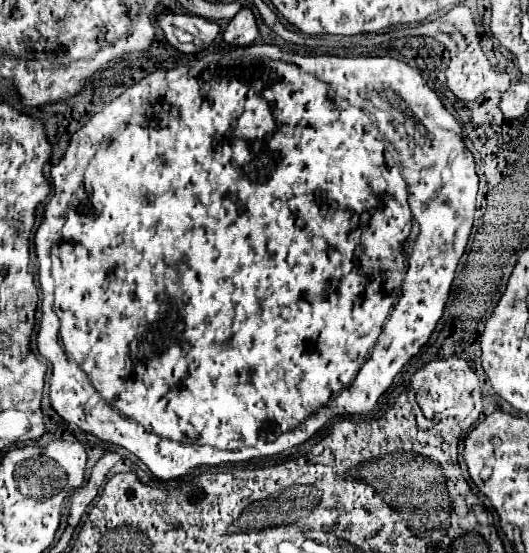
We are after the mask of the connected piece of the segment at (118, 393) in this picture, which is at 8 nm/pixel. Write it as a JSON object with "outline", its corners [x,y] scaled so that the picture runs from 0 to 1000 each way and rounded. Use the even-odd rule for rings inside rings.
{"outline":[[[480,80],[480,81],[473,81],[473,83],[467,83],[467,85],[448,85],[448,87],[442,87],[442,89],[439,89],[439,90],[437,90],[437,92],[435,92],[435,94],[433,94],[433,96],[395,96],[395,99],[388,99],[388,103],[380,103],[380,107],[372,107],[372,110],[365,110],[365,114],[361,114],[361,118],[357,118],[357,116],[353,116],[353,118],[336,118],[336,119],[333,119],[333,121],[331,121],[331,125],[319,125],[319,128],[295,128],[295,130],[293,130],[293,132],[285,132],[285,134],[282,134],[282,139],[274,139],[274,143],[270,143],[270,146],[263,146],[263,150],[259,150],[259,154],[250,154],[250,156],[248,156],[248,157],[244,157],[244,161],[240,161],[240,165],[236,165],[236,168],[233,168],[233,172],[229,172],[229,175],[221,175],[221,179],[217,179],[217,183],[214,183],[214,186],[206,186],[206,190],[202,190],[202,193],[198,193],[198,197],[195,197],[195,201],[191,201],[191,204],[183,204],[183,208],[180,208],[180,212],[176,212],[176,215],[172,215],[172,219],[168,219],[168,222],[164,222],[164,226],[161,226],[161,230],[153,230],[153,233],[149,233],[149,237],[146,237],[146,241],[142,241],[142,244],[138,244],[138,248],[134,248],[134,259],[130,259],[130,266],[127,266],[127,273],[123,273],[123,280],[119,280],[119,288],[115,288],[115,291],[112,291],[112,298],[104,298],[104,302],[100,302],[100,306],[96,306],[96,324],[100,324],[100,353],[96,353],[96,360],[93,360],[93,367],[89,367],[89,374],[85,374],[85,396],[81,396],[81,403],[78,403],[78,410],[74,410],[74,414],[70,414],[70,421],[66,421],[66,447],[70,447],[70,465],[74,465],[74,508],[78,508],[78,526],[81,526],[81,544],[78,544],[78,562],[81,562],[81,577],[78,577],[78,595],[74,595],[74,606],[70,606],[70,627],[74,627],[74,638],[78,638],[78,646],[85,646],[85,649],[89,649],[89,653],[93,653],[93,656],[96,656],[96,664],[98,664],[98,680],[96,680],[96,682],[95,682],[95,689],[93,689],[93,694],[95,694],[95,696],[93,696],[93,720],[95,720],[95,725],[96,725],[96,732],[100,732],[100,740],[104,740],[104,743],[108,743],[108,747],[112,747],[112,754],[119,754],[119,758],[127,758],[127,765],[130,765],[130,769],[142,769],[142,772],[149,772],[149,776],[153,776],[153,779],[161,779],[161,783],[172,783],[172,787],[180,787],[180,790],[187,790],[187,794],[191,794],[191,797],[202,797],[202,801],[214,801],[214,805],[225,805],[225,808],[236,808],[236,812],[240,812],[240,816],[248,816],[248,819],[251,819],[251,823],[255,823],[255,826],[263,826],[263,830],[267,830],[267,834],[270,834],[270,837],[274,837],[274,841],[278,841],[278,844],[282,844],[282,852],[285,852],[285,855],[289,855],[289,859],[293,859],[293,863],[301,863],[301,866],[331,866],[331,863],[338,863],[338,859],[346,859],[346,855],[353,855],[353,852],[361,852],[361,848],[365,848],[365,844],[374,844],[374,843],[412,843],[412,841],[418,841],[418,839],[423,839],[423,837],[446,837],[446,835],[463,835],[463,834],[471,834],[471,832],[474,832],[474,830],[476,830],[476,828],[478,828],[478,826],[493,826],[493,823],[503,823],[503,826],[509,826],[509,825],[518,825],[518,823],[524,823],[524,821],[529,821],[529,819],[531,819],[531,816],[539,816],[539,812],[546,812],[546,808],[558,808],[558,805],[565,805],[565,801],[573,801],[573,797],[580,797],[580,794],[584,794],[584,790],[592,790],[592,787],[595,787],[595,783],[599,783],[599,779],[603,779],[603,776],[607,776],[607,772],[611,772],[611,769],[614,769],[614,765],[618,765],[618,761],[622,761],[622,758],[629,758],[629,754],[637,754],[637,750],[660,750],[660,747],[664,747],[664,750],[682,750],[682,747],[694,747],[694,743],[701,743],[701,740],[705,740],[705,736],[709,736],[709,729],[713,729],[713,722],[716,722],[716,718],[720,718],[720,714],[724,714],[724,711],[728,711],[728,707],[732,707],[732,703],[735,703],[735,696],[739,696],[739,693],[743,693],[743,685],[747,685],[747,678],[750,678],[750,675],[754,675],[754,671],[758,671],[758,667],[762,667],[762,660],[766,660],[766,656],[769,656],[769,653],[773,653],[773,649],[777,649],[777,646],[781,646],[781,642],[784,642],[784,638],[788,638],[788,635],[792,635],[792,631],[796,631],[796,624],[803,624],[803,620],[807,620],[807,613],[811,613],[811,609],[815,609],[815,602],[819,602],[819,595],[822,595],[822,588],[826,588],[826,580],[830,580],[830,577],[834,577],[834,570],[837,570],[837,559],[841,559],[841,548],[845,548],[845,541],[849,541],[849,523],[853,523],[853,512],[856,512],[856,501],[860,501],[860,486],[864,486],[864,477],[866,477],[866,476],[868,476],[868,468],[871,468],[871,461],[875,461],[875,454],[879,454],[879,443],[883,443],[883,432],[887,432],[887,421],[890,421],[890,410],[894,410],[894,389],[898,389],[898,353],[902,353],[902,331],[905,331],[905,320],[902,320],[902,313],[898,313],[898,291],[894,291],[894,280],[890,280],[890,273],[887,273],[887,269],[883,269],[883,266],[879,266],[879,259],[875,259],[875,237],[871,237],[871,226],[868,226],[868,222],[864,222],[864,219],[860,219],[860,212],[856,212],[856,208],[853,208],[853,204],[849,204],[849,201],[845,201],[845,197],[841,197],[841,193],[837,193],[837,186],[834,186],[834,183],[830,183],[830,175],[826,175],[826,172],[822,172],[822,168],[819,168],[819,165],[815,165],[815,161],[811,161],[811,154],[807,154],[807,150],[803,150],[803,146],[800,146],[800,139],[796,139],[796,136],[792,136],[792,128],[788,128],[788,125],[781,125],[781,121],[773,121],[773,118],[769,118],[769,114],[762,114],[762,110],[750,110],[750,107],[739,107],[739,103],[664,103],[664,107],[660,107],[660,103],[618,103],[618,99],[592,99],[592,103],[569,103],[569,99],[558,99],[558,96],[546,96],[546,92],[535,92],[535,89],[531,89],[531,87],[529,87],[529,85],[526,85],[526,83],[520,83],[520,81],[509,81],[509,80]],[[781,396],[784,396],[784,400],[788,400],[788,403],[792,403],[792,410],[796,410],[796,418],[792,418],[792,425],[788,425],[788,432],[784,432],[784,436],[777,436],[777,434],[775,434],[775,432],[773,432],[773,427],[775,427],[775,421],[777,421],[777,403],[779,403],[779,398],[781,398]],[[493,797],[495,797],[495,799],[497,799],[497,803],[495,803],[495,805],[491,805],[491,807],[490,807],[490,808],[478,808],[478,810],[457,810],[457,812],[456,812],[456,808],[474,808],[474,807],[482,807],[482,805],[484,805],[484,803],[486,803],[486,801],[488,801],[488,799],[493,799]]]}

